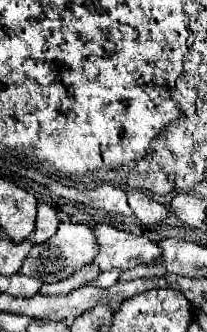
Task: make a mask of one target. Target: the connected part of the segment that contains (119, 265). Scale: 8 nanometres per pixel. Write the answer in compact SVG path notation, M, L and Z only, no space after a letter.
M105 223L93 225L93 231L99 243L99 255L93 263L99 265L101 271L127 271L141 263L151 265L161 257L161 249L157 247L157 243L149 241L147 237L135 237Z

